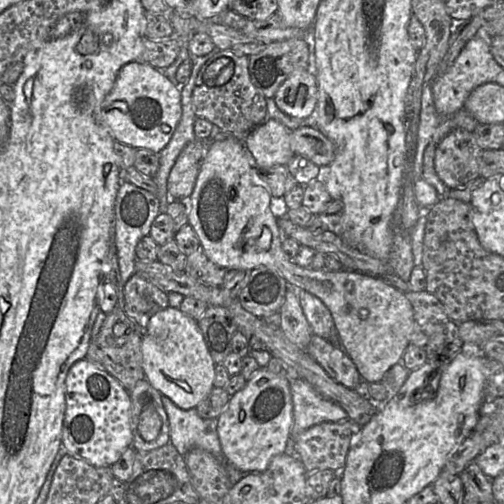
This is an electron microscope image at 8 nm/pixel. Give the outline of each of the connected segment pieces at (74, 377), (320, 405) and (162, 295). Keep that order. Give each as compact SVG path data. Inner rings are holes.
M86 359L76 361L66 376L61 444L67 450L67 455L85 460L97 467L111 467L127 448L133 446L129 392L107 371Z
M289 379L293 402L293 425L286 445L286 454L297 457L294 440L309 427L323 422L340 422L348 415L336 403L324 398L302 379Z
M137 272L125 283L123 293L124 311L138 325L141 336L150 318L169 306L167 293Z

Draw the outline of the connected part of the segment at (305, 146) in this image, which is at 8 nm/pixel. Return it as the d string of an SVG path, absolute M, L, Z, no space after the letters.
M315 126L292 130L290 144L295 154L310 159L320 168L327 168L335 158L334 143Z

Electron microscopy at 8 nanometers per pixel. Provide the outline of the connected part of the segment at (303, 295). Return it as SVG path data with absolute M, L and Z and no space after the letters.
M302 289L299 290L299 301L313 333L339 344L333 317L326 305L318 297Z

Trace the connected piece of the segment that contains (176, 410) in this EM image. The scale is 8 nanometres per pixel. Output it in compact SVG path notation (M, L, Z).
M162 395L161 401L169 420L171 444L184 456L193 448L202 448L213 454L226 469L232 484L245 474L226 462L217 432L217 418L203 419L195 408L179 408L169 397Z

